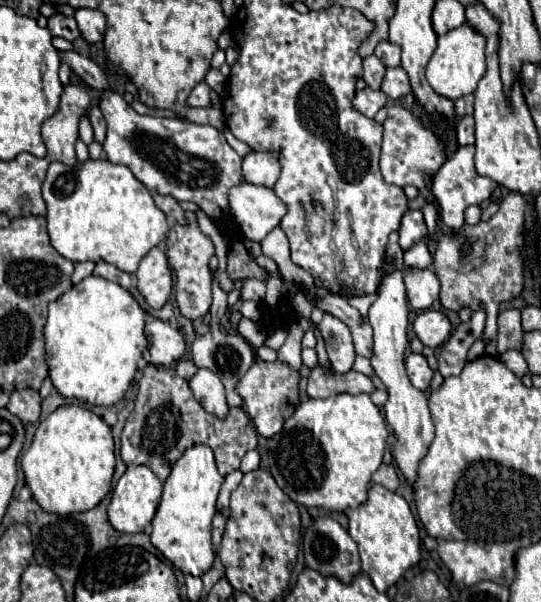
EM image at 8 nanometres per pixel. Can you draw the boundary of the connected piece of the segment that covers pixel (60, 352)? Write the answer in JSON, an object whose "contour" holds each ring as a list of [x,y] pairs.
{"contour":[[[89,276],[83,282],[75,284],[71,290],[49,304],[49,316],[45,324],[45,348],[49,378],[53,380],[53,386],[67,398],[79,398],[97,406],[111,406],[119,402],[129,390],[137,372],[137,362],[149,344],[143,326],[145,310],[139,306],[135,296],[117,282],[105,280],[101,276]]]}

